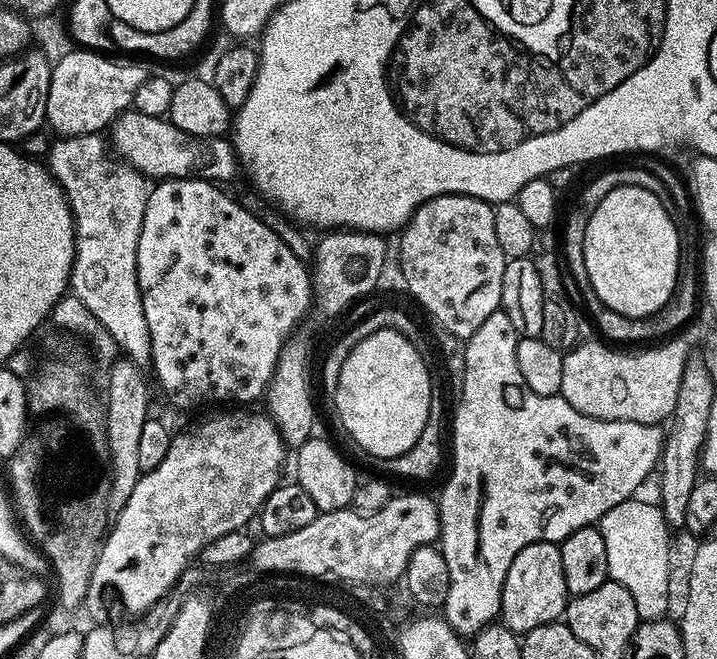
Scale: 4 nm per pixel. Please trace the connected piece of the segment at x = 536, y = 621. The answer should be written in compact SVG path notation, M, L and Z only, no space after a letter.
M550 540L538 542L523 548L514 562L510 562L502 586L499 619L512 632L523 634L538 626L557 623L563 617L569 599L559 543Z

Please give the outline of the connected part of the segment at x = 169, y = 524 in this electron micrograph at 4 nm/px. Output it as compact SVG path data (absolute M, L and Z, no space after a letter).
M224 410L221 416L212 416L209 420L204 420L201 424L196 424L193 428L188 428L185 432L176 432L170 442L170 450L166 454L166 458L162 458L161 464L154 470L143 473L140 480L134 486L134 494L130 494L130 498L126 502L126 506L121 512L115 513L114 527L105 535L104 542L100 546L100 554L96 558L96 565L90 574L90 586L88 587L87 599L91 600L109 600L110 603L120 603L128 612L136 612L132 614L143 614L148 609L153 608L155 604L161 603L165 599L164 596L178 581L183 577L184 573L189 571L190 564L188 560L196 560L200 551L203 550L210 542L214 542L218 538L222 538L222 534L227 532L241 531L245 526L257 517L260 507L266 502L266 498L281 483L280 467L284 464L284 451L286 445L284 437L280 435L280 431L276 428L276 423L266 414L252 412L256 410Z

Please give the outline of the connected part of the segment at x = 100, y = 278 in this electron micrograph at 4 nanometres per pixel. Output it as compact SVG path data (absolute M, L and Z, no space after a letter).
M103 135L66 136L55 142L48 152L46 167L64 187L68 205L72 207L72 219L76 221L71 295L79 298L82 306L102 322L127 359L147 369L152 363L152 347L138 286L138 234L146 214L149 181L110 150L109 141Z

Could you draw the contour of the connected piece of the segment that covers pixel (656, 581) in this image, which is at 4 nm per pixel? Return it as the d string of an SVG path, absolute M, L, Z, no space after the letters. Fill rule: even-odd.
M633 498L619 503L598 521L606 542L609 579L626 587L641 621L660 620L668 608L669 546L672 539L664 512L657 503Z

